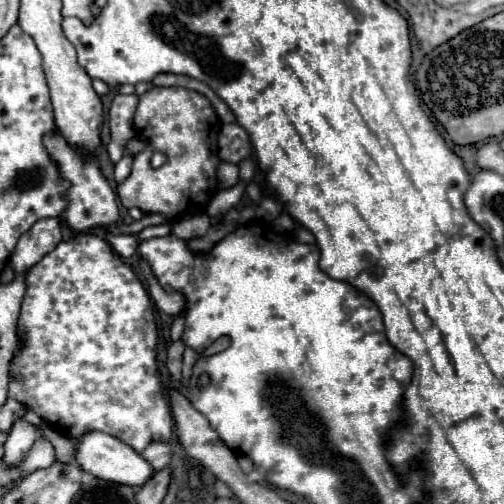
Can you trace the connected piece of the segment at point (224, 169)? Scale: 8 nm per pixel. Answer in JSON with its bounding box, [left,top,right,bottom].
[218,162,238,188]

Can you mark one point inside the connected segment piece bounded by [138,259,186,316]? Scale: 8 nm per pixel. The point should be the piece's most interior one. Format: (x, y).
(170, 304)

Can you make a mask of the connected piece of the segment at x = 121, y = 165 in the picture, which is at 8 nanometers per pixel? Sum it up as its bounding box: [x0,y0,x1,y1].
[114,156,132,184]

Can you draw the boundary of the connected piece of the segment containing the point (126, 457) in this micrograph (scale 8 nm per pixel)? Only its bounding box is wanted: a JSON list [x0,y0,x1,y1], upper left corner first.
[76,430,154,486]

